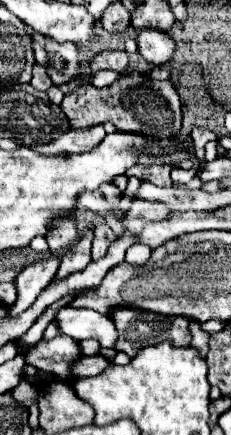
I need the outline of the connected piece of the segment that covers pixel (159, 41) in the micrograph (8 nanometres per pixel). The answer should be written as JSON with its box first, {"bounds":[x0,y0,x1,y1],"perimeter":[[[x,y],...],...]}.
{"bounds":[136,28,176,66],"perimeter":[[[156,28],[140,30],[136,42],[138,42],[138,52],[142,54],[142,58],[154,66],[162,66],[170,62],[176,50],[176,42],[172,40],[172,36]]]}

